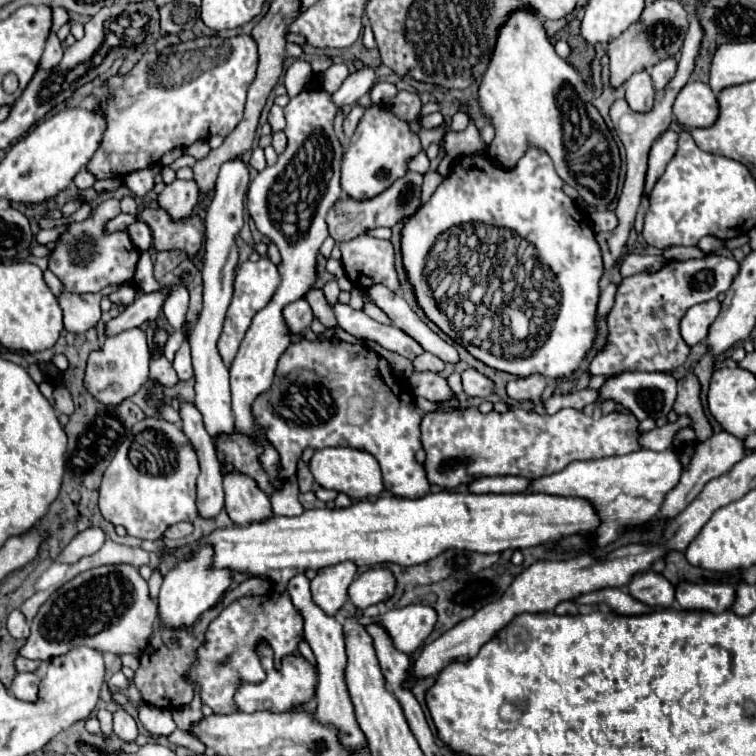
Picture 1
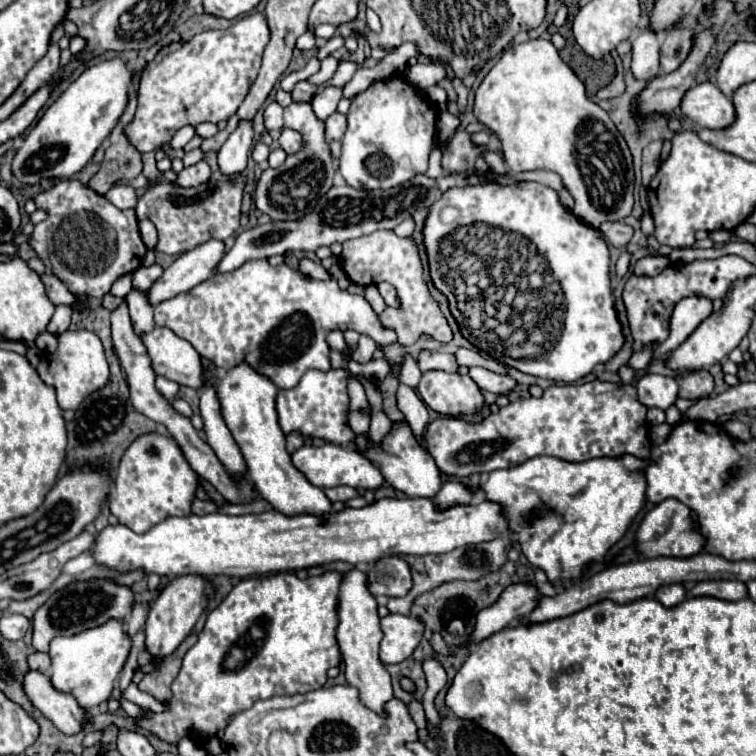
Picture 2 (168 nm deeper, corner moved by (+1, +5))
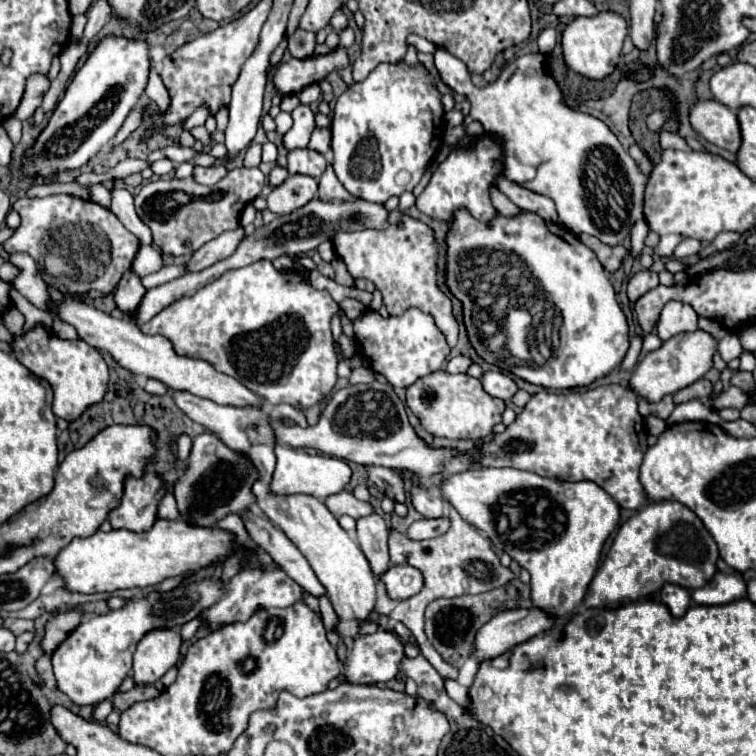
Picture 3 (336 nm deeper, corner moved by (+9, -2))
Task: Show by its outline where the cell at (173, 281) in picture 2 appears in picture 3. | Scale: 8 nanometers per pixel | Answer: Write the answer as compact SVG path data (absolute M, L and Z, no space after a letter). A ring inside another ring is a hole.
M238 226L234 232L224 232L218 238L214 238L212 242L204 244L200 250L194 252L194 256L190 258L188 272L200 272L228 256L232 256L238 248L238 244L242 244L242 240L246 238L246 232L242 226Z

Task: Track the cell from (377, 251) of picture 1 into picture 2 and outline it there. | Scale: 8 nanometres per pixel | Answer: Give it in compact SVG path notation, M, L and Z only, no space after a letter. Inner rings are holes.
M374 231L372 235L344 241L338 263L346 271L346 275L350 275L350 279L358 285L366 285L366 283L376 285L380 281L388 281L396 287L398 297L402 299L402 307L386 309L380 315L380 321L384 327L390 327L396 331L398 343L412 345L418 341L418 337L422 333L430 333L438 341L452 339L452 331L450 331L444 315L440 313L436 301L430 297L428 287L422 279L422 263L418 259L418 249L410 237L402 239L402 237L396 237L394 231Z

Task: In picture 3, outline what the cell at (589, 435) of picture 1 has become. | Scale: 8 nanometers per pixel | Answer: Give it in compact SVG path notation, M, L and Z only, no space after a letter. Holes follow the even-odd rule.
M610 384L566 394L542 390L530 398L506 432L496 434L492 442L472 452L482 466L510 466L546 478L560 476L560 480L568 482L592 480L610 494L620 508L638 510L648 502L638 480L646 448L646 430L638 414L638 396L624 386Z

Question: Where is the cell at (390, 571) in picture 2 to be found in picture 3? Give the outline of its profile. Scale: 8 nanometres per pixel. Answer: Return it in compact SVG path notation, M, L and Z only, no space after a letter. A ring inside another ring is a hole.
M408 564L392 566L380 580L384 582L388 596L394 600L406 600L422 590L422 572Z

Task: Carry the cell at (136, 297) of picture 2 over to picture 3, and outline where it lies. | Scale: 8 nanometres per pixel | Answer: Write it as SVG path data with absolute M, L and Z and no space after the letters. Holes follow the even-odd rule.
M130 268L122 274L122 280L114 292L114 300L124 314L132 314L138 308L144 292L146 292L146 288L142 286L140 276Z

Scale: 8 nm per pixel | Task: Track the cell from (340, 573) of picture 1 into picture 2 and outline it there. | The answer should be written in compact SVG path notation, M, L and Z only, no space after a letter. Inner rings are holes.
M324 571L322 575L308 579L298 579L294 573L276 573L240 581L208 615L196 645L184 655L180 673L172 683L174 695L166 703L168 711L150 713L138 721L138 725L168 743L176 743L186 735L196 741L196 745L202 745L202 735L224 729L232 715L250 709L250 705L260 699L320 689L328 679L326 671L340 663L340 651L336 643L338 585L342 585L342 573L338 571Z

